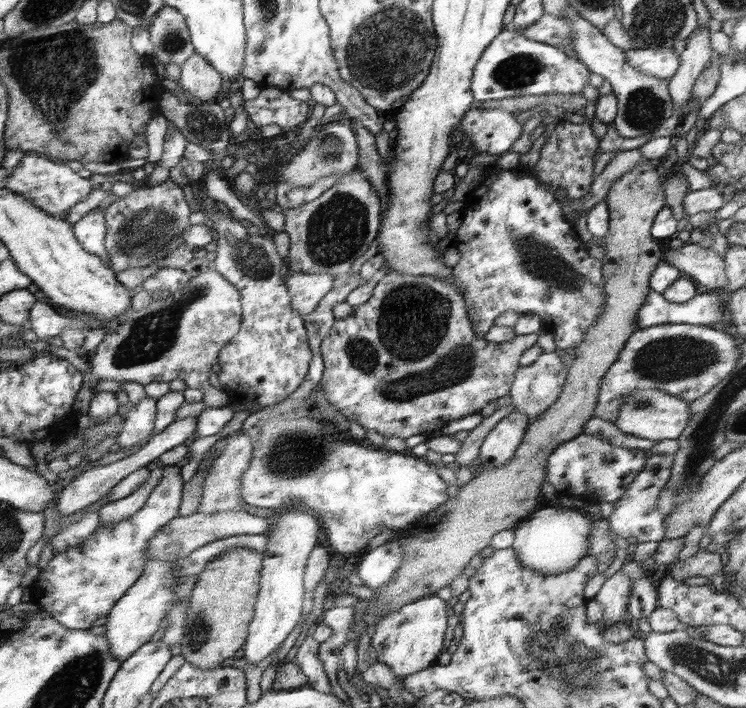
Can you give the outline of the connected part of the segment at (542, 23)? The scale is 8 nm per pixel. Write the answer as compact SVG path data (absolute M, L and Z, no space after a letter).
M546 12L534 25L530 25L526 29L516 29L513 22L506 25L505 28L512 30L512 32L520 32L522 36L530 38L533 42L542 42L554 47L571 46L570 31L572 31L572 24L566 22L564 18Z

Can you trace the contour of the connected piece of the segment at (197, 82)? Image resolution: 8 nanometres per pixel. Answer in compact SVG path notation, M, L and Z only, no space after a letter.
M192 54L181 65L182 74L177 81L197 101L212 101L222 88L222 76L200 54Z

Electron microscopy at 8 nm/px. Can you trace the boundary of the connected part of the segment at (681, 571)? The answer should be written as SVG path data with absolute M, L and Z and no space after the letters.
M700 549L691 558L677 561L673 567L668 574L680 581L696 576L712 578L723 570L722 556Z

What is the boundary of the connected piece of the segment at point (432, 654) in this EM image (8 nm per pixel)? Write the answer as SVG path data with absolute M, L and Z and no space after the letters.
M429 595L420 601L405 605L400 611L378 618L374 624L371 645L378 661L390 666L396 677L408 677L420 673L438 658L444 648L444 632L448 610L446 602L437 595Z

